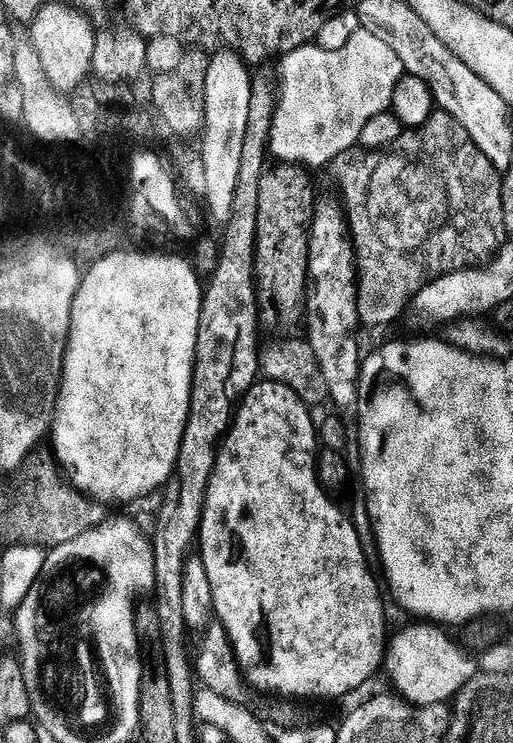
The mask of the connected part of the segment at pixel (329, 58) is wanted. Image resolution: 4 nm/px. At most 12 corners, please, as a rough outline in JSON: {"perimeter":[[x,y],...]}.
{"perimeter":[[376,30],[280,62],[267,151],[325,169],[405,73]]}

